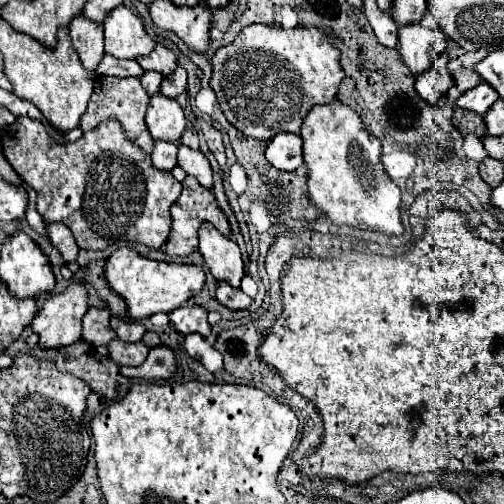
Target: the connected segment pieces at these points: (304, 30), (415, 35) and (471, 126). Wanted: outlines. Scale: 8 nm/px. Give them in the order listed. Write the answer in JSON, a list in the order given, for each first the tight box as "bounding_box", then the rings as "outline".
[{"bounding_box":[210,24,344,142],"outline":[[[250,24],[236,36],[234,42],[218,48],[210,58],[210,64],[212,64],[210,88],[216,92],[216,98],[220,102],[226,120],[238,130],[242,130],[246,136],[266,142],[280,132],[300,134],[300,126],[310,108],[314,104],[332,102],[344,78],[338,48],[334,48],[328,42],[326,34],[320,28],[310,26],[296,26],[288,30],[282,26]]]},{"bounding_box":[398,22,448,72],"outline":[[[420,22],[398,28],[400,56],[414,72],[424,72],[430,62],[448,48],[448,36],[440,28],[426,28]]]},{"bounding_box":[452,106,486,138],"outline":[[[454,106],[452,124],[456,126],[456,130],[458,130],[460,134],[476,134],[478,138],[486,136],[486,122],[484,122],[484,116],[476,114],[476,112],[470,112],[470,110],[464,110],[464,108]]]}]

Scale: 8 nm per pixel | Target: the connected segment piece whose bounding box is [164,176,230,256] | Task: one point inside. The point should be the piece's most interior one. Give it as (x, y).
(196, 204)

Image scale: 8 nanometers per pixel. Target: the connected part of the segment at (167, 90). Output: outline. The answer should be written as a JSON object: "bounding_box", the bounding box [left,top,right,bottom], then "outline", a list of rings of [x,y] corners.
{"bounding_box":[160,64,186,98],"outline":[[[178,64],[178,68],[170,74],[170,76],[164,76],[162,80],[162,88],[160,92],[164,96],[170,96],[170,98],[176,98],[180,92],[186,90],[186,70]]]}

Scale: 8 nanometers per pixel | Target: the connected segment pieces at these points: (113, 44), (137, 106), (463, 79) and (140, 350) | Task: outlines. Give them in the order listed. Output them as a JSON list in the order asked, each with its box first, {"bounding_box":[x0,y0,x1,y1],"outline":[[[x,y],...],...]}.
[{"bounding_box":[104,4,154,58],"outline":[[[120,4],[106,16],[104,34],[106,52],[114,58],[138,58],[154,48],[154,40],[146,34],[142,20],[126,4]]]},{"bounding_box":[80,76,154,154],"outline":[[[98,76],[94,80],[94,92],[90,96],[90,104],[88,104],[86,112],[82,114],[80,130],[88,132],[88,130],[96,128],[98,122],[114,116],[114,118],[120,120],[120,124],[122,124],[124,132],[128,134],[128,138],[132,142],[136,142],[144,152],[150,154],[154,138],[150,136],[150,132],[146,132],[146,120],[144,120],[144,114],[146,114],[146,108],[148,108],[148,100],[150,100],[150,96],[146,94],[146,90],[142,88],[138,78],[118,80],[118,78],[110,78],[110,76]]]},{"bounding_box":[454,68,482,94],"outline":[[[462,68],[460,72],[456,72],[456,74],[454,74],[454,82],[456,82],[458,92],[462,94],[462,92],[466,92],[466,90],[470,90],[470,88],[478,86],[478,84],[482,82],[482,78],[478,76],[478,72],[476,72],[476,70],[466,70],[466,68]]]},{"bounding_box":[108,340,148,366],"outline":[[[114,340],[108,344],[110,350],[110,358],[118,364],[118,366],[140,366],[146,356],[148,356],[148,346],[144,342],[138,344],[126,344],[122,340]]]}]

